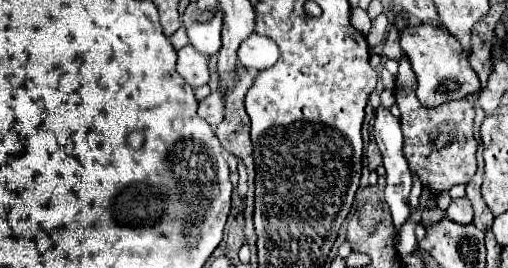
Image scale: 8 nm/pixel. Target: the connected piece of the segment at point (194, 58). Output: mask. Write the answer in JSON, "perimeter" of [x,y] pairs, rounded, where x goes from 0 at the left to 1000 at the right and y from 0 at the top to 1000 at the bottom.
{"perimeter":[[[362,172],[358,187],[350,187],[350,231],[346,231],[346,261],[350,276],[362,284],[362,299],[378,321],[402,321],[409,306],[409,231],[406,216],[382,187],[378,172]]]}

